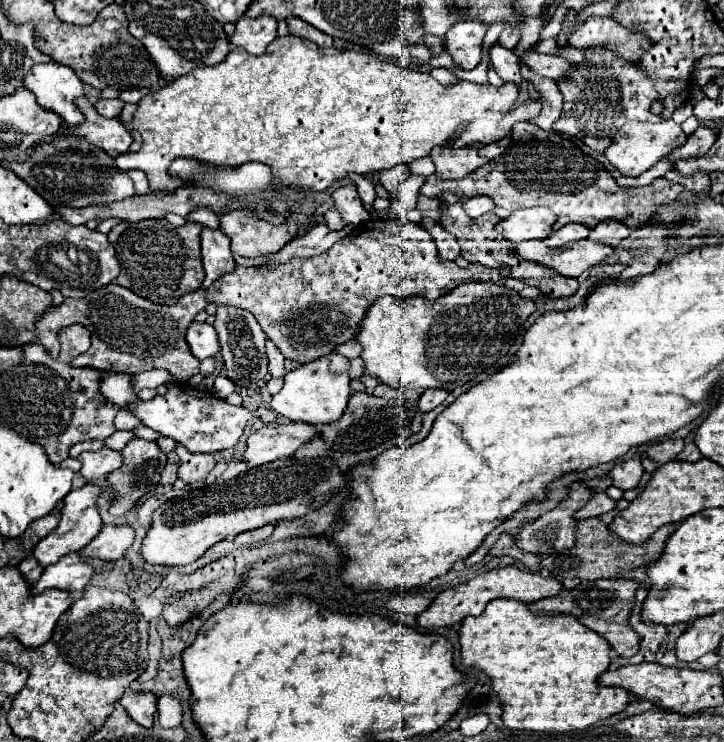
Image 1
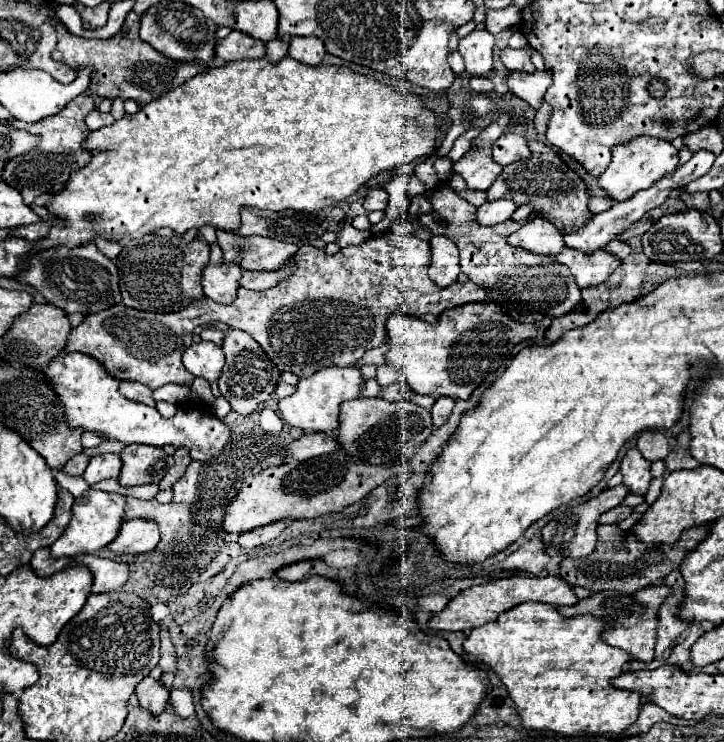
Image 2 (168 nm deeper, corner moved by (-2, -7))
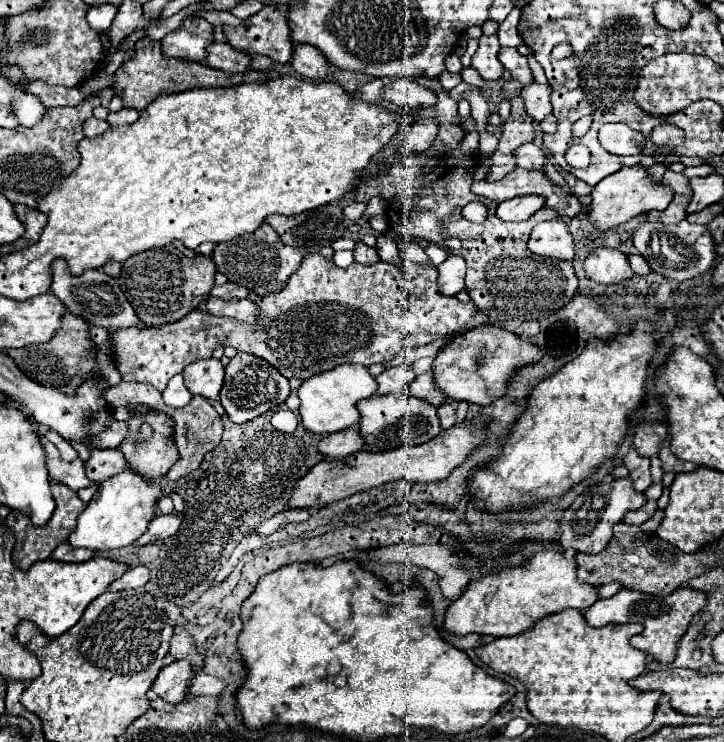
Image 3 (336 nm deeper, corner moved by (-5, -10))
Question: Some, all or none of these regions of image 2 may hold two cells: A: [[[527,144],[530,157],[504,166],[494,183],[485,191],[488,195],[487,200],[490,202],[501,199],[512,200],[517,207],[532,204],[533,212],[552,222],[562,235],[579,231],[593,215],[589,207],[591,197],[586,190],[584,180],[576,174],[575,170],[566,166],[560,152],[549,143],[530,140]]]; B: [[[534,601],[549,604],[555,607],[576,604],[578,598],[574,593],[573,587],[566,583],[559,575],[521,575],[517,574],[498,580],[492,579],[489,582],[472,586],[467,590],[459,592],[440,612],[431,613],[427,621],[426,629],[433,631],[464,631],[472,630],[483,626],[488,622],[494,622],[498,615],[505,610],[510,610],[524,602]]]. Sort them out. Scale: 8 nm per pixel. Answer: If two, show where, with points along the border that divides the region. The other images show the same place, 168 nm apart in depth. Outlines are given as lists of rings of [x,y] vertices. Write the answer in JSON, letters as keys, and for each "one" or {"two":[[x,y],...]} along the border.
{"A":"one","B":"one"}

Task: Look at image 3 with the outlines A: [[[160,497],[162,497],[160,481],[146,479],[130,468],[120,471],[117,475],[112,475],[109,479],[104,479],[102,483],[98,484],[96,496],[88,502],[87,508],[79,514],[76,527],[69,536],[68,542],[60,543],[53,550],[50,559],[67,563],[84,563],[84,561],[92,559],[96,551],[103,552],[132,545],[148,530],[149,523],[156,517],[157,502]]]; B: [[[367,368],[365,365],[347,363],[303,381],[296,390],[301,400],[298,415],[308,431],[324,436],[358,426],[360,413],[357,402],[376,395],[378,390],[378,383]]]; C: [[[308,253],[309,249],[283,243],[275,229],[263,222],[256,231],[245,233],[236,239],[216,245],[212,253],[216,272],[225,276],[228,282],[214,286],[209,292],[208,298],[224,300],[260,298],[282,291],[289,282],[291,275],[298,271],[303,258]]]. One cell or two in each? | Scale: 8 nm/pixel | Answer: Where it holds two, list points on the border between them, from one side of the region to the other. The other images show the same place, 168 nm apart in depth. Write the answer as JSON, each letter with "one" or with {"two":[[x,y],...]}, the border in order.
{"A":{"two":[[68,542],[71,546],[90,548],[94,552]]},"B":"one","C":{"two":[[228,282],[238,283],[243,286],[251,296]]}}

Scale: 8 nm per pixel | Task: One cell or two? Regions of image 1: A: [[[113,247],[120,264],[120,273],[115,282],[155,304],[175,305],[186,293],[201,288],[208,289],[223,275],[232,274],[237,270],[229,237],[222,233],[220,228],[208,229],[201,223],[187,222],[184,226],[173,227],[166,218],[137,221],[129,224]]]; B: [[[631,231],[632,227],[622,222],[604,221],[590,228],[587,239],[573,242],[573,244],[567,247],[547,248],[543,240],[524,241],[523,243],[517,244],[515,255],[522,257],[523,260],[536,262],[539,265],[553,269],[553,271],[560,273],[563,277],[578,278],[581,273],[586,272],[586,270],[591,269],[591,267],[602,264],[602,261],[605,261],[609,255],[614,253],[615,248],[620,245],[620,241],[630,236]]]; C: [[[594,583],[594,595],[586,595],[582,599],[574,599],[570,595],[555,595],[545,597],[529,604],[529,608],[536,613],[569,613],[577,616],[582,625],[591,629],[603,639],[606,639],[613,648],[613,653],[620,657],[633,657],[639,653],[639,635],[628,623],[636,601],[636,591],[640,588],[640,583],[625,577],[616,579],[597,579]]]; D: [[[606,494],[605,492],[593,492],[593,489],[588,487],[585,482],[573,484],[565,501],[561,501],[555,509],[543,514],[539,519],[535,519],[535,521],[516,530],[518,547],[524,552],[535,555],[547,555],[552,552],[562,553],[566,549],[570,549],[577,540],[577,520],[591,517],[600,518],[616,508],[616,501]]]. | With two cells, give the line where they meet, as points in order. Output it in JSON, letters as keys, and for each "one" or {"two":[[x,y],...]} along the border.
{"A":{"two":[[204,227],[200,233],[200,257],[204,272],[201,287]]},"B":{"two":[[587,239],[589,238],[614,248]]},"C":"one","D":{"two":[[593,492],[574,514],[576,520]]}}

